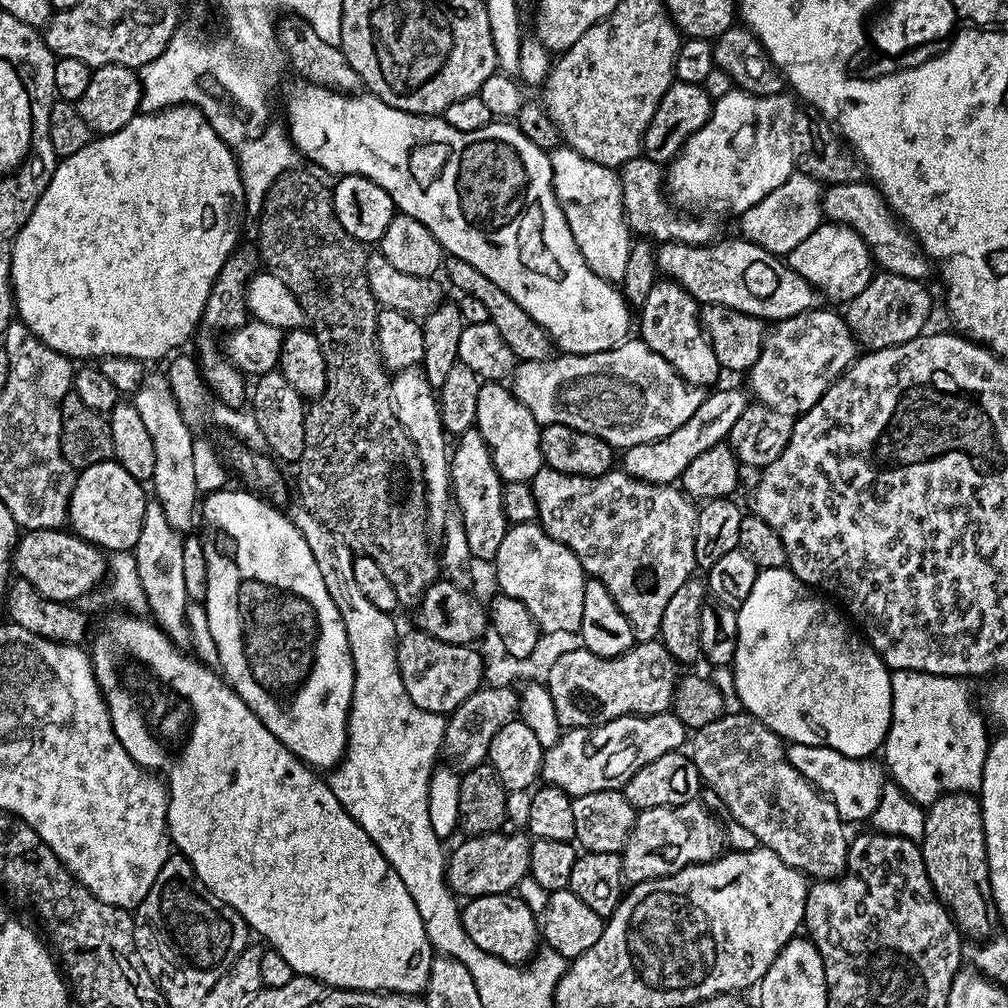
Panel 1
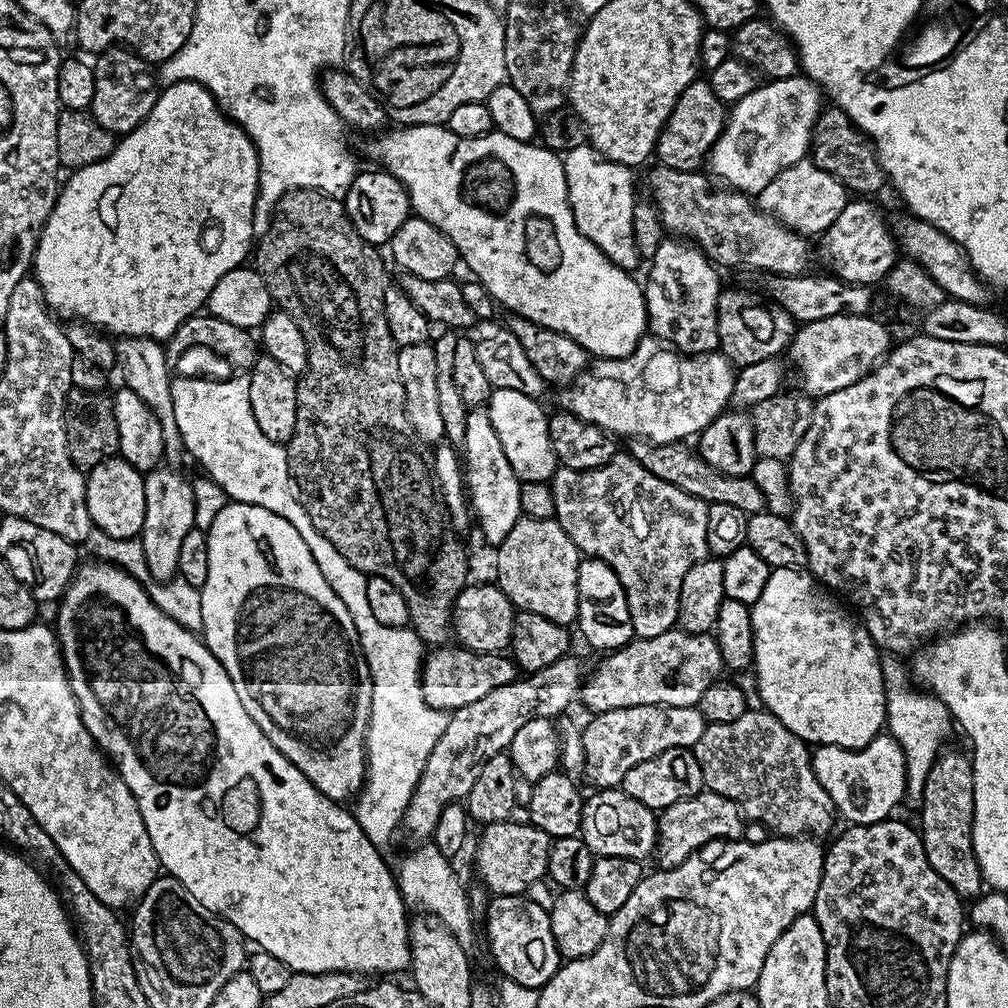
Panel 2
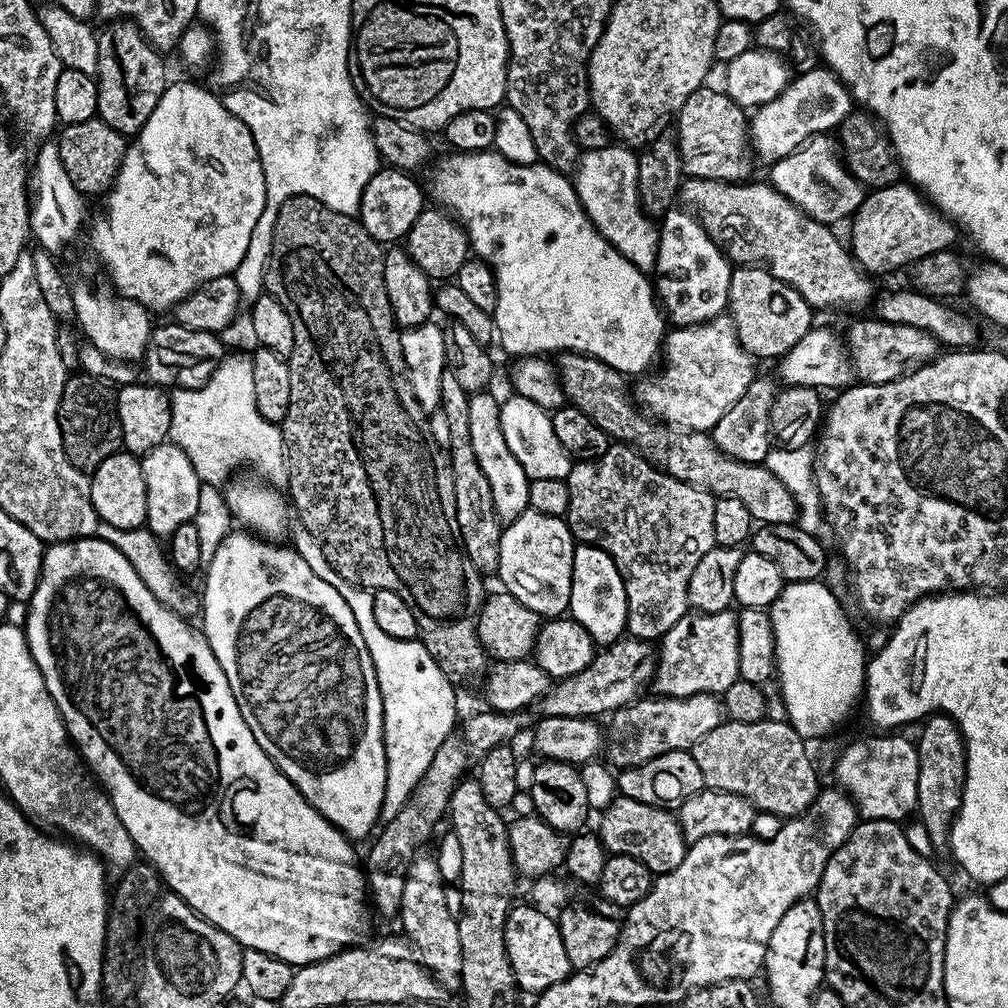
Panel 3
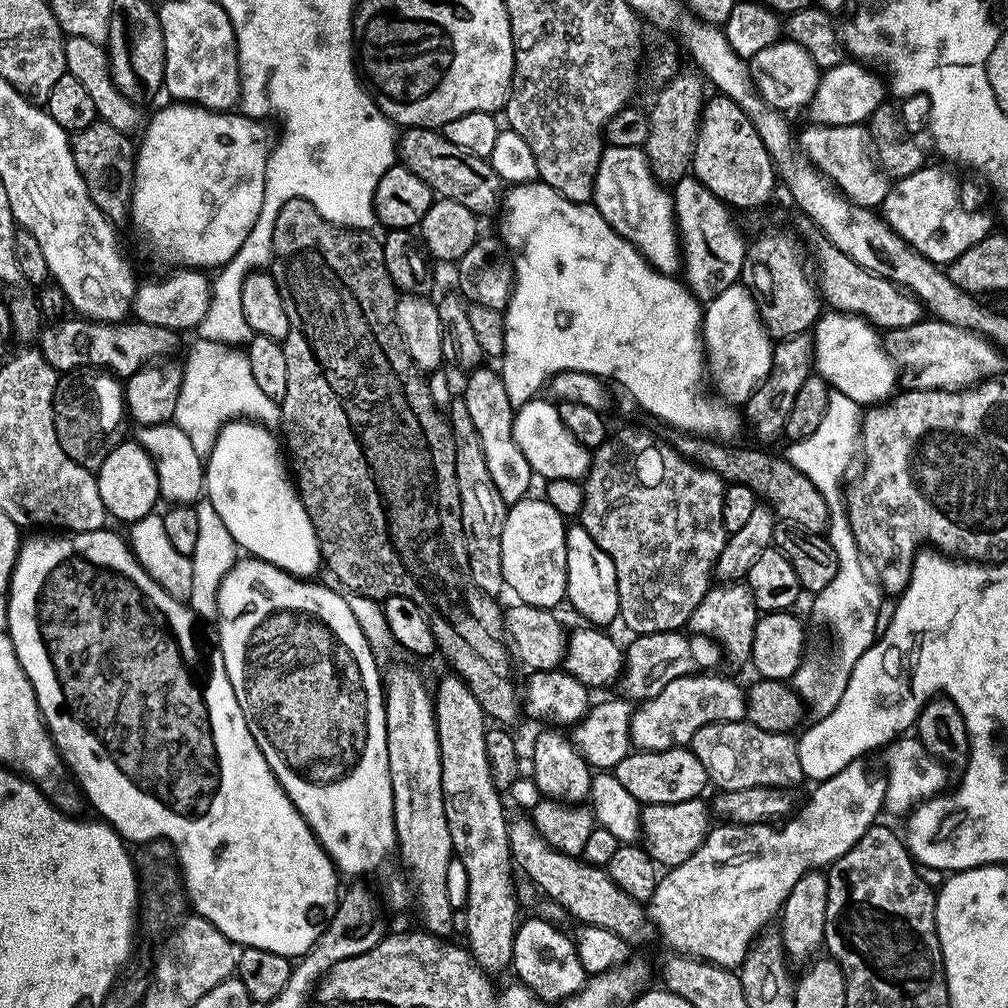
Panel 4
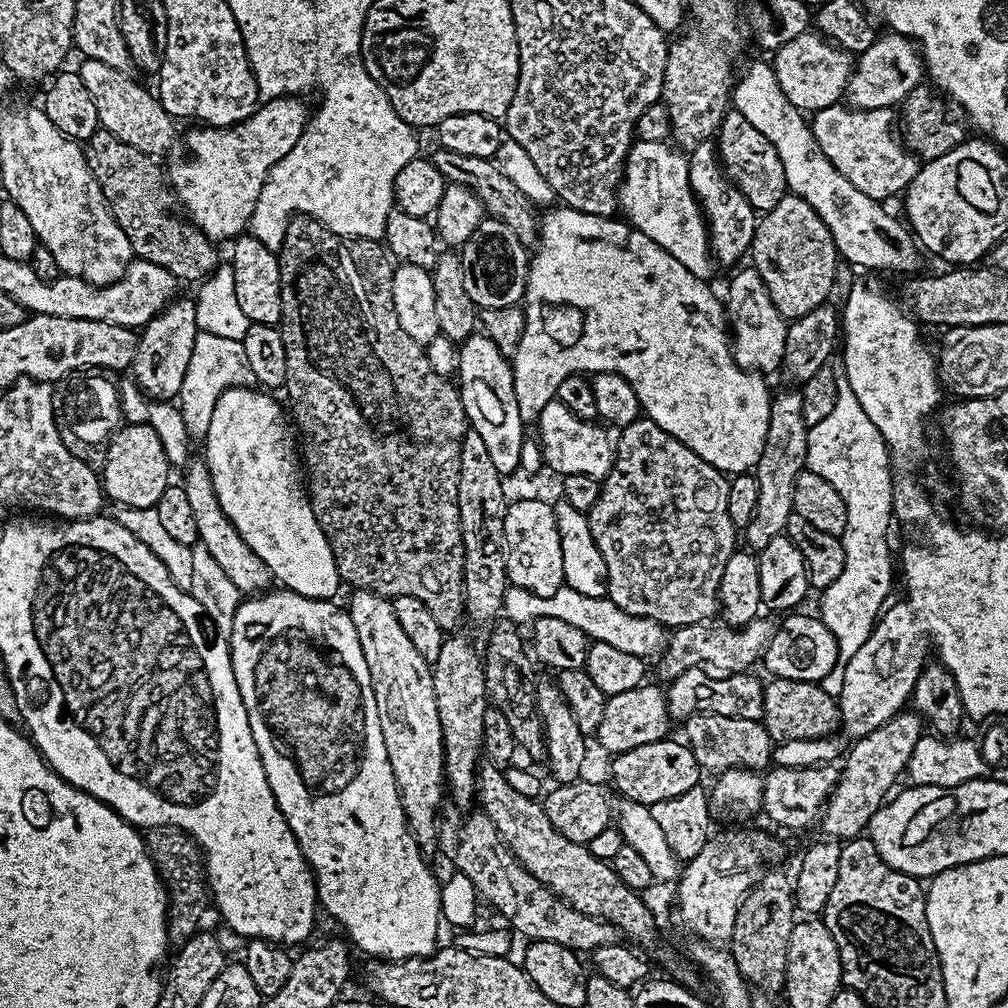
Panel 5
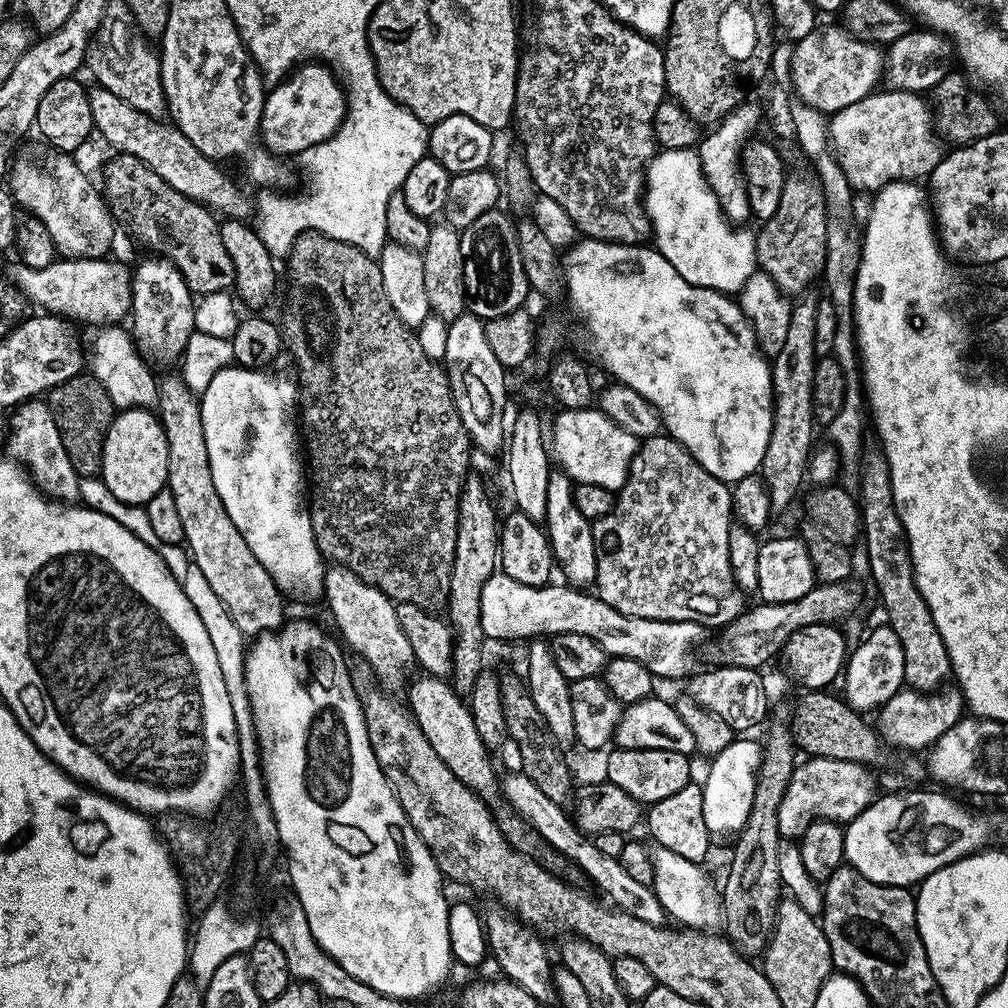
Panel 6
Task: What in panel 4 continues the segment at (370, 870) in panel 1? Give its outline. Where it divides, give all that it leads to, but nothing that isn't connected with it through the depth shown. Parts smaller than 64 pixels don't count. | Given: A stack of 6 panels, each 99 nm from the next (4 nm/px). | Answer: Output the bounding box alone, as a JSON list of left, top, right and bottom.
[6,531,341,958]

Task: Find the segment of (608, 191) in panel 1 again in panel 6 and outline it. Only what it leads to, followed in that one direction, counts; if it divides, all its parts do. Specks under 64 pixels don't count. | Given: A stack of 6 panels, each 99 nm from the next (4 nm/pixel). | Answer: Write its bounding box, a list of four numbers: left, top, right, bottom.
[642,148,758,294]

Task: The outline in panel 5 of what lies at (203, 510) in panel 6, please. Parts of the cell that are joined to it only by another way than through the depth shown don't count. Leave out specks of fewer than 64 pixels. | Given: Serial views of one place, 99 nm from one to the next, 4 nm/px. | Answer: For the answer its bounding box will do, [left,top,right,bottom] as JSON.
[182,459,273,594]

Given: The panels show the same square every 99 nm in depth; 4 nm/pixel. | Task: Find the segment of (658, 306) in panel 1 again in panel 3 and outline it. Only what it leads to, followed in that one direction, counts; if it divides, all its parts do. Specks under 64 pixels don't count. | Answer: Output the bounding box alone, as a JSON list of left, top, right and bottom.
[654,206,732,328]

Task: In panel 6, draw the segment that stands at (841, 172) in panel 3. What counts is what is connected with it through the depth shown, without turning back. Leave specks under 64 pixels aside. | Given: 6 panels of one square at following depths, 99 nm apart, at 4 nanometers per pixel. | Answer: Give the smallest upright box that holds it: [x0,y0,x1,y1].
[828,90,946,194]

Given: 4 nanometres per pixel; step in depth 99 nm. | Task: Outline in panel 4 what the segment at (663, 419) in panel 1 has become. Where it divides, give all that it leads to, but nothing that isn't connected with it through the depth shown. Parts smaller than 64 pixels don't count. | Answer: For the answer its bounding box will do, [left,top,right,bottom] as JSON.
[702,282,773,406]

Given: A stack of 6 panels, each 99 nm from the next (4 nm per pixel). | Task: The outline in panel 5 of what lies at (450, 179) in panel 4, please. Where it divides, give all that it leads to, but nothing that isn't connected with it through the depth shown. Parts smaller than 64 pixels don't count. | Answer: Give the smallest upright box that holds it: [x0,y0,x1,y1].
[430,147,538,246]

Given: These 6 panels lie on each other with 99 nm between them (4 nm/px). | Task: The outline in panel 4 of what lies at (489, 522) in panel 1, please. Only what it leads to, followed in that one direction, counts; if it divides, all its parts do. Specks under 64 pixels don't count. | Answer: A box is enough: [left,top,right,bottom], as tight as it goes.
[462,366,534,506]

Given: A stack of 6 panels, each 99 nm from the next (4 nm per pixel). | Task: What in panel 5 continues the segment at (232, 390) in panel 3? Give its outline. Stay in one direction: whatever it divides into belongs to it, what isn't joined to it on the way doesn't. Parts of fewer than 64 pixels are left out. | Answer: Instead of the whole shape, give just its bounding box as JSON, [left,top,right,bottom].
[178,331,248,437]

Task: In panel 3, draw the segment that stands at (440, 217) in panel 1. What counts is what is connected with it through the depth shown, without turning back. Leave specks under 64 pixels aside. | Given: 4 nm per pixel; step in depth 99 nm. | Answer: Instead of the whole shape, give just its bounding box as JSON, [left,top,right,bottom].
[430,150,666,374]

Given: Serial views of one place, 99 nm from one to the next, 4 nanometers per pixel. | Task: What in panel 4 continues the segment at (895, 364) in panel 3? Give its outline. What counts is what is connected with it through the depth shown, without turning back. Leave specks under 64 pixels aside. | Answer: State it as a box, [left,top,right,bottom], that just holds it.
[882,318,1005,390]

